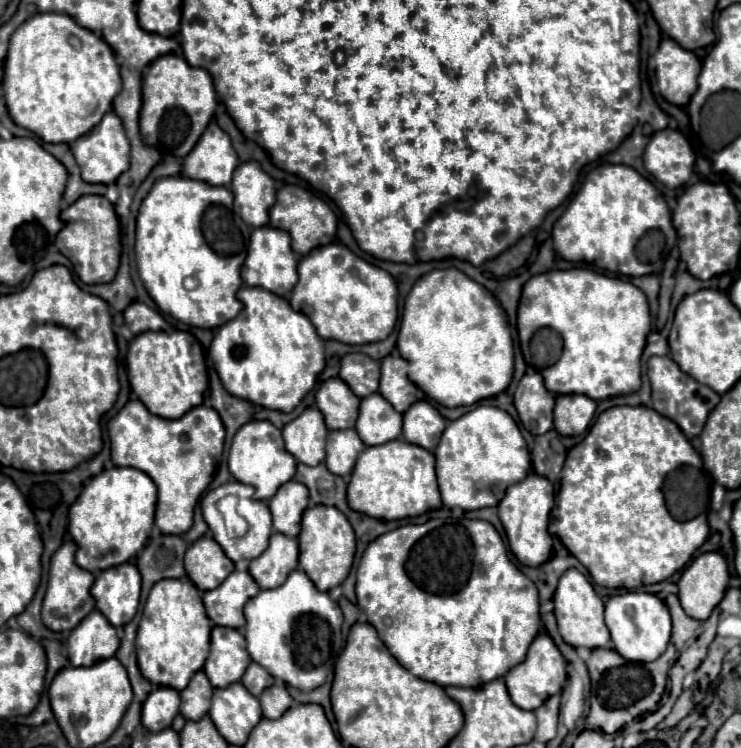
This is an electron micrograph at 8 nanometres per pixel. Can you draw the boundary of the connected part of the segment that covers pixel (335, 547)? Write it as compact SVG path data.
M315 505L309 507L303 513L301 521L301 533L297 537L299 541L299 567L315 581L315 587L319 591L329 591L331 587L337 587L345 581L355 555L355 533L351 529L351 523L339 509L331 509L329 505Z

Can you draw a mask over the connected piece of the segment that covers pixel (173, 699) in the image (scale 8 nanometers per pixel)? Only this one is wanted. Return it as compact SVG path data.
M157 687L155 693L149 693L141 711L141 725L149 731L161 731L171 727L173 717L179 713L179 691Z

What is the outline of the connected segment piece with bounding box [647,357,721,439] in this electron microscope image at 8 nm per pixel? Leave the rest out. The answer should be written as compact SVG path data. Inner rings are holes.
M651 357L647 375L653 389L653 409L673 419L689 439L697 437L705 425L709 411L719 403L721 397L707 385L701 385L691 375L683 373L671 357Z

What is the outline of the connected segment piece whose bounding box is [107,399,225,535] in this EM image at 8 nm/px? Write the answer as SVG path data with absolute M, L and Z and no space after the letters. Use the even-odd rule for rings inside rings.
M133 399L109 423L111 459L118 467L135 467L147 473L159 489L155 525L161 533L183 535L193 525L193 509L213 479L223 451L223 423L213 407L193 407L181 419L161 419ZM211 465L211 467L209 467Z

